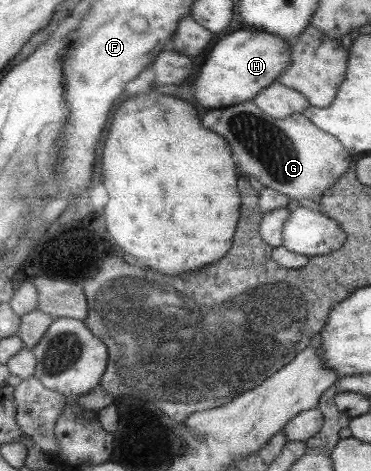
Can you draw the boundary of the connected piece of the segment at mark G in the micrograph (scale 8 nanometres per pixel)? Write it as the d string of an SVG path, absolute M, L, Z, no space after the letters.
M252 101L221 110L218 124L210 130L222 132L228 140L238 156L238 171L248 177L254 176L264 187L273 188L289 199L317 202L349 169L352 154L335 136L320 130L303 113L294 113L284 119L271 118Z

